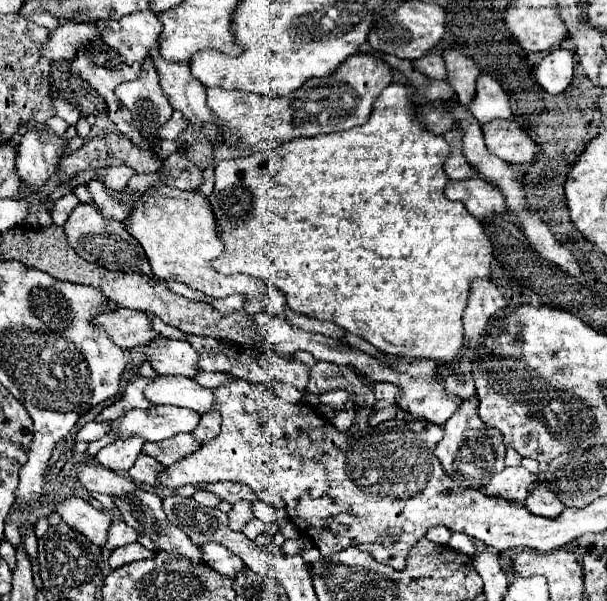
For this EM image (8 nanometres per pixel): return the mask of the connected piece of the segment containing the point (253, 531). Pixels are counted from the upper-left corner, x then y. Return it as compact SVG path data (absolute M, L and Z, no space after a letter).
M252 519L252 521L248 521L248 525L244 527L244 535L248 537L248 539L256 539L258 535L262 535L262 533L266 533L266 529L268 529L268 525L264 523L264 521L260 521L260 519Z

